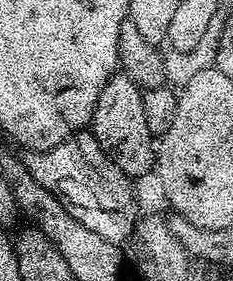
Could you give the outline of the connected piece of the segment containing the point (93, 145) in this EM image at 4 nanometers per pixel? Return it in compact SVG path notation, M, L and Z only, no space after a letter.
M82 130L59 146L26 155L24 161L35 182L51 190L75 222L87 226L87 230L95 230L99 238L114 242L125 242L128 236L130 239L134 235L139 219L137 200L133 197L134 181L111 162L92 131Z

